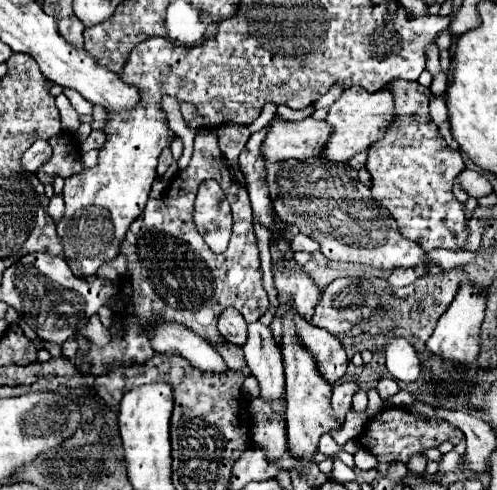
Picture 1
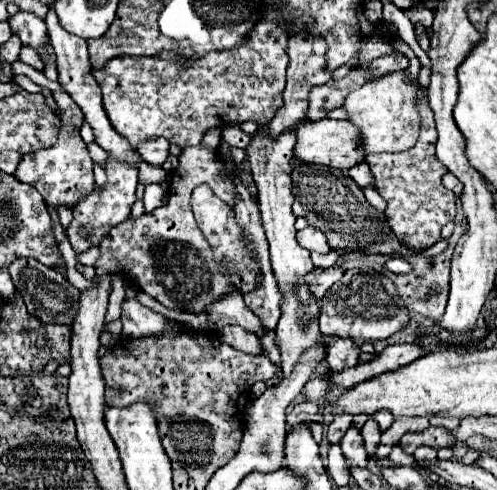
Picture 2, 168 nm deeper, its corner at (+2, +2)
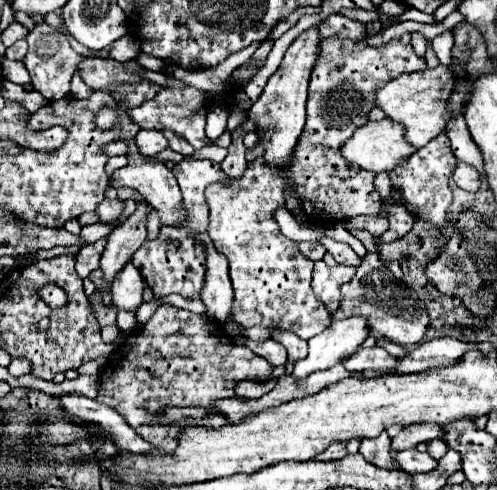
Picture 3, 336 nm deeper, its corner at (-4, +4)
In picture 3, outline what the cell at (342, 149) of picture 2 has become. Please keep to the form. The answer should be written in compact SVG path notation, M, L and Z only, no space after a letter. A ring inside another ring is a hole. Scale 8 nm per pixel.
M385 118L379 122L367 122L343 146L343 158L347 158L347 162L353 162L353 164L357 164L365 170L373 170L373 172L389 172L397 166L403 166L403 162L415 152L417 152L417 148L405 140L403 124L399 124L391 118Z

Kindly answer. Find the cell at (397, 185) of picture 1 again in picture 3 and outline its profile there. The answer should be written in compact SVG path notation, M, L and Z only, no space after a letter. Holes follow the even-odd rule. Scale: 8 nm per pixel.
M441 134L439 138L431 140L425 148L415 152L403 166L391 170L389 176L391 176L393 186L401 190L401 194L407 202L407 208L413 208L417 216L421 216L421 218L429 220L433 226L441 228L449 222L447 220L447 210L451 206L449 178L451 178L455 166L457 166L457 158L451 152L449 138L445 134Z

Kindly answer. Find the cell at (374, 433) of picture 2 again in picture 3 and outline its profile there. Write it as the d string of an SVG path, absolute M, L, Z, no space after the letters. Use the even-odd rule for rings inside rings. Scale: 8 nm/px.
M386 431L381 433L379 438L371 438L371 440L361 440L361 448L359 452L365 456L367 462L375 464L375 466L381 466L381 468L395 468L395 462L393 458L389 456L391 454L391 438Z

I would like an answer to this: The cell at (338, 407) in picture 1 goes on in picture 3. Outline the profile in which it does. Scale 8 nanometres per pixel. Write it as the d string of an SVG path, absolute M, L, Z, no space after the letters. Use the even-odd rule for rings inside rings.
M337 442L337 444L331 444L325 452L317 454L315 458L327 462L327 460L341 460L345 454L347 454L347 452L345 452L345 444L339 444L339 442Z

